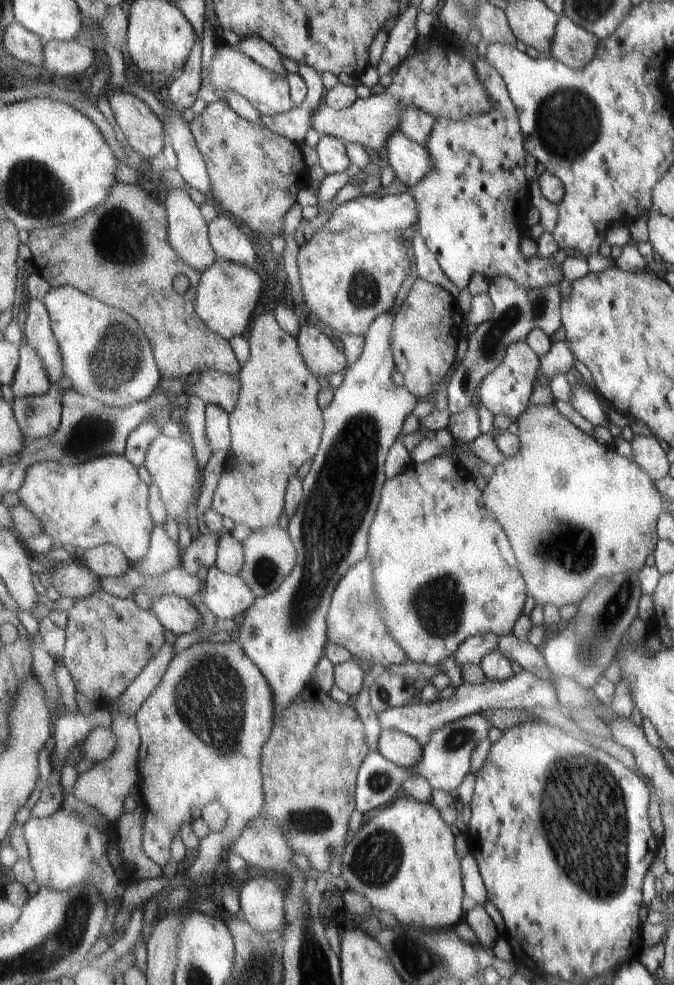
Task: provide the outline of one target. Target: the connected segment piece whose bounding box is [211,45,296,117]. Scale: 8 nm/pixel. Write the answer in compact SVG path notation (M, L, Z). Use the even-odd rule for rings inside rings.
M225 45L219 54L214 54L211 61L211 87L216 94L222 95L227 90L235 90L237 94L245 96L251 105L262 115L273 117L290 112L296 107L291 97L288 78L283 78L277 72L271 72L253 59L236 50L235 47Z

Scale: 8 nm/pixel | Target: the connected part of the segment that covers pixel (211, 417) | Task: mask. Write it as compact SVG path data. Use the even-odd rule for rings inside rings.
M206 404L206 438L212 452L223 450L229 453L231 447L230 415L221 406Z

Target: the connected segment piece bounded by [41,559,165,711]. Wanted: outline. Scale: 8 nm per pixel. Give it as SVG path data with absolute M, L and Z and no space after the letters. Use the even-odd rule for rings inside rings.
M41 559L46 563L49 582L61 596L71 598L74 604L68 610L69 621L66 629L67 643L61 660L73 674L77 692L83 692L85 698L98 709L110 707L121 694L151 665L151 660L159 654L165 644L165 628L153 611L144 610L131 598L121 599L117 595L104 591L101 577L86 567L80 560L56 563Z

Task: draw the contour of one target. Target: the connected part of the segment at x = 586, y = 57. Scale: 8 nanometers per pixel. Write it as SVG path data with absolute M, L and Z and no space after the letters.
M561 16L555 26L555 39L551 55L571 69L581 71L591 65L598 53L599 38L579 27L569 16Z

